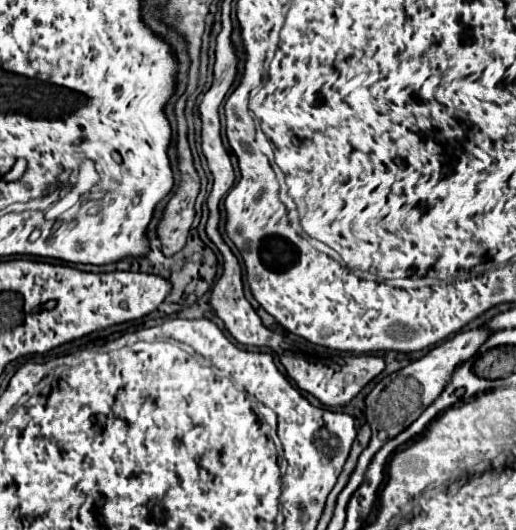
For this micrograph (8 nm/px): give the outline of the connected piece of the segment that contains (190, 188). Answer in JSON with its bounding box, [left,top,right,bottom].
[158,115,200,257]

